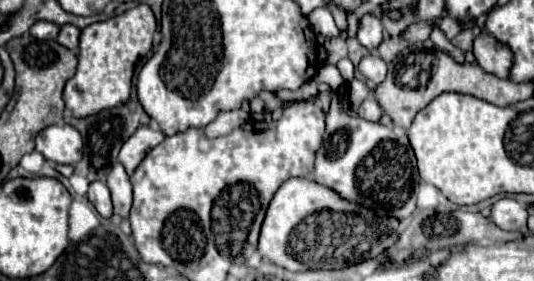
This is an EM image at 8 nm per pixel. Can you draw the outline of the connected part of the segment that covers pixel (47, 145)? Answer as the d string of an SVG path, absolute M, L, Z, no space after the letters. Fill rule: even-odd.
M53 124L37 136L37 152L57 164L77 164L83 156L83 138L69 124Z

